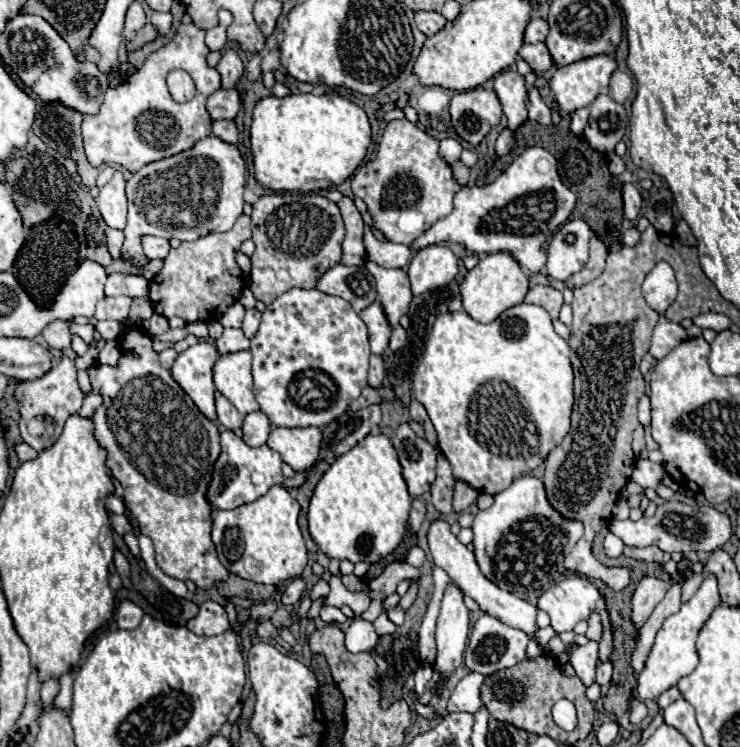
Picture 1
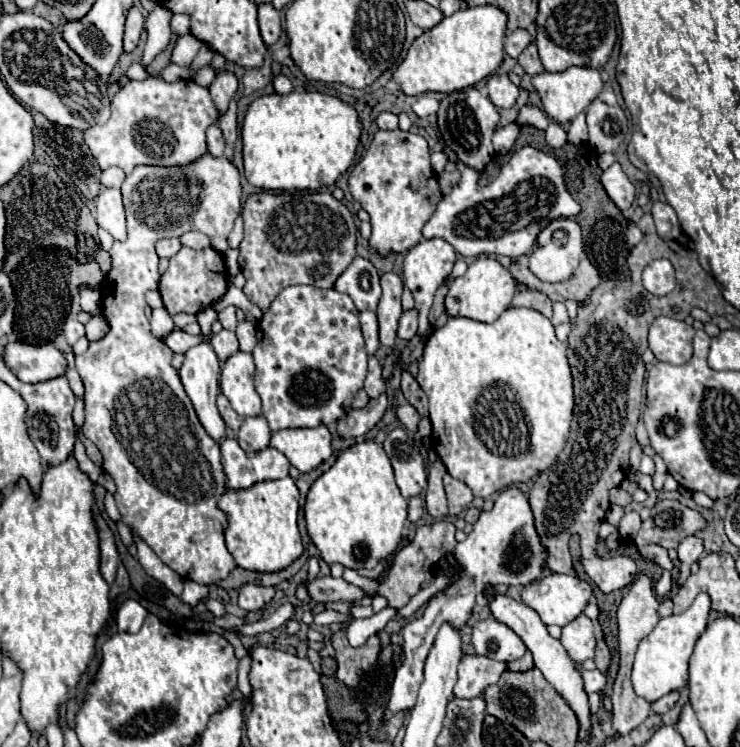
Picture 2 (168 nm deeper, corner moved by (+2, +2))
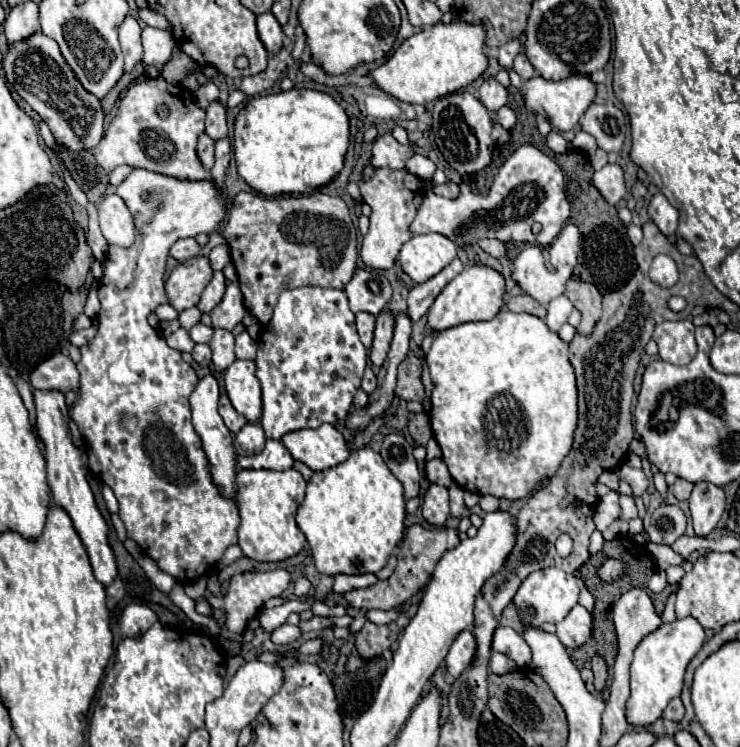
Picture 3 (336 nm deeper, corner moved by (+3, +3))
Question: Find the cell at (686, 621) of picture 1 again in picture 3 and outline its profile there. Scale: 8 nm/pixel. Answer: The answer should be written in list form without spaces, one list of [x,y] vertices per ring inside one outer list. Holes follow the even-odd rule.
[[[693,616],[661,624],[639,642],[631,662],[631,698],[627,702],[627,720],[631,726],[643,728],[661,718],[663,708],[669,704],[669,700],[681,694],[685,668],[701,650],[703,642],[703,626]]]

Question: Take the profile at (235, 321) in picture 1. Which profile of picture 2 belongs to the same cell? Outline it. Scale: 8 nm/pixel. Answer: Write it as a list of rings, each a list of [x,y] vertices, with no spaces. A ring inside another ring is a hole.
[[[226,307],[226,309],[222,309],[220,313],[218,313],[218,319],[220,319],[220,323],[222,323],[222,327],[224,329],[228,329],[228,331],[234,331],[236,329],[236,307]]]

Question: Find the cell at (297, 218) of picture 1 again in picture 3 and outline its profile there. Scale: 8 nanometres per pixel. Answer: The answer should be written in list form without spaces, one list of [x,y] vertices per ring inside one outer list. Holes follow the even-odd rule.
[[[239,192],[231,202],[229,220],[223,234],[231,248],[231,260],[237,268],[245,306],[255,318],[259,318],[261,324],[267,324],[267,320],[271,320],[273,306],[277,304],[277,298],[283,290],[299,286],[323,286],[343,290],[355,272],[357,230],[353,226],[347,204],[339,196],[313,192],[305,196],[263,198],[261,194]]]

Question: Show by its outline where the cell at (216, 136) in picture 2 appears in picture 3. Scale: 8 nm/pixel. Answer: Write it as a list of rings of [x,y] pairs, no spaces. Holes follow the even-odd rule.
[[[201,134],[199,144],[197,144],[197,154],[199,154],[199,158],[201,158],[201,162],[203,162],[203,166],[207,170],[211,170],[213,162],[215,162],[213,148],[215,148],[215,140],[211,136],[207,136],[207,134]]]

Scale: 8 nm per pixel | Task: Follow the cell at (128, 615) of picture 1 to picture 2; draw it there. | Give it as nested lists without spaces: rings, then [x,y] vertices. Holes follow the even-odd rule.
[[[124,601],[116,613],[116,623],[118,623],[118,629],[120,631],[126,631],[126,633],[138,633],[144,619],[146,619],[148,611],[138,603],[138,601]]]

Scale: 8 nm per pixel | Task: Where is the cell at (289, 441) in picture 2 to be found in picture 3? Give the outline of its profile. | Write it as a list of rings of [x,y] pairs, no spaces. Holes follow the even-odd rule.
[[[323,424],[315,430],[287,432],[281,442],[295,460],[307,464],[313,472],[329,470],[349,456],[341,432],[331,424]]]

